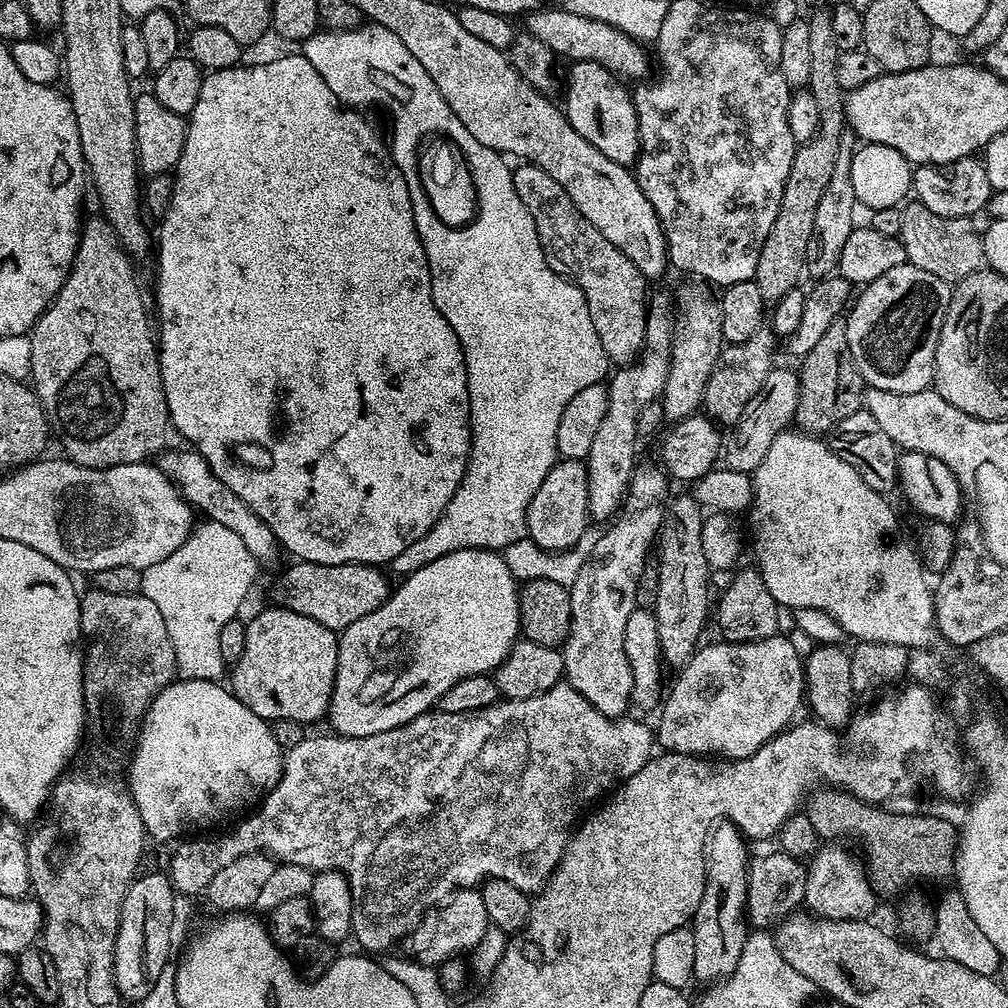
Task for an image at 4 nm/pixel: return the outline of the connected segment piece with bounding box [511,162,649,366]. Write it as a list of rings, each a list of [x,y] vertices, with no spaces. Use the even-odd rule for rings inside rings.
[[[527,162],[517,165],[511,169],[514,190],[518,190],[522,206],[526,206],[530,218],[534,218],[538,242],[550,270],[568,277],[584,292],[594,330],[598,330],[602,350],[606,350],[609,361],[616,366],[631,364],[644,349],[648,317],[646,297],[649,295],[644,285],[647,284],[646,277],[634,262],[630,262],[630,258],[626,258],[626,254],[622,254],[622,250],[614,246],[614,242],[606,242],[606,238],[602,238],[602,234],[598,234],[582,214],[578,214],[578,206],[570,202],[570,194],[566,194],[566,190],[546,174],[546,170]]]

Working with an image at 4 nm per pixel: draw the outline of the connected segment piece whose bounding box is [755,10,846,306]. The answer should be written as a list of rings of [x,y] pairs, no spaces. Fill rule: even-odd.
[[[831,11],[816,12],[813,16],[807,17],[810,26],[810,54],[812,59],[810,65],[810,78],[806,85],[807,91],[812,93],[814,106],[818,106],[818,130],[814,138],[810,138],[806,143],[797,147],[794,154],[794,162],[790,162],[790,174],[786,178],[786,186],[782,190],[782,206],[778,206],[778,218],[774,218],[774,226],[770,226],[770,234],[766,234],[766,242],[762,242],[762,254],[758,254],[758,270],[756,271],[755,282],[758,290],[762,290],[762,298],[765,305],[777,304],[790,290],[794,290],[801,283],[800,276],[805,275],[804,263],[806,262],[806,246],[810,246],[810,234],[814,234],[814,214],[818,211],[818,201],[822,198],[822,193],[826,191],[826,186],[834,175],[834,166],[838,162],[838,154],[842,151],[840,139],[846,132],[846,117],[844,114],[844,97],[846,95],[843,88],[838,86],[838,70],[836,69],[836,59],[841,52],[838,46],[834,46],[834,33],[830,27]]]

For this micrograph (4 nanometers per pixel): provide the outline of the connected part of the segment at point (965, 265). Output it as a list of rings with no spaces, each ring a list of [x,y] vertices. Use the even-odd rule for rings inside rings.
[[[912,202],[908,209],[905,207],[900,217],[902,230],[898,238],[904,244],[908,263],[918,266],[918,270],[926,270],[934,274],[934,278],[942,278],[954,286],[962,278],[979,272],[985,263],[984,241],[969,217],[942,218],[938,214],[930,214],[930,210],[918,202]]]

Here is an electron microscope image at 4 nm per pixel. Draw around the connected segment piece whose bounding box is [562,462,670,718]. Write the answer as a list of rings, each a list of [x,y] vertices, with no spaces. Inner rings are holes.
[[[637,463],[636,468],[632,472],[632,483],[628,486],[618,515],[603,529],[603,531],[601,531],[600,536],[596,539],[594,550],[586,562],[586,566],[582,566],[582,570],[578,570],[578,578],[574,578],[574,582],[570,586],[570,614],[572,615],[572,621],[570,622],[570,630],[568,631],[568,639],[565,640],[562,645],[564,654],[564,674],[567,683],[571,684],[574,690],[578,690],[578,694],[582,694],[582,698],[586,698],[586,702],[590,702],[590,706],[594,706],[594,710],[598,710],[602,714],[606,714],[613,718],[623,717],[625,713],[627,713],[624,711],[630,708],[630,701],[632,699],[632,671],[630,670],[630,662],[626,658],[626,646],[624,645],[626,642],[626,622],[630,622],[630,614],[638,606],[636,602],[636,587],[638,586],[638,578],[642,574],[644,565],[649,563],[650,556],[648,556],[648,551],[653,551],[654,545],[657,543],[661,532],[661,525],[665,523],[666,497],[664,498],[664,495],[668,492],[668,484],[670,485],[670,477],[659,463]]]

